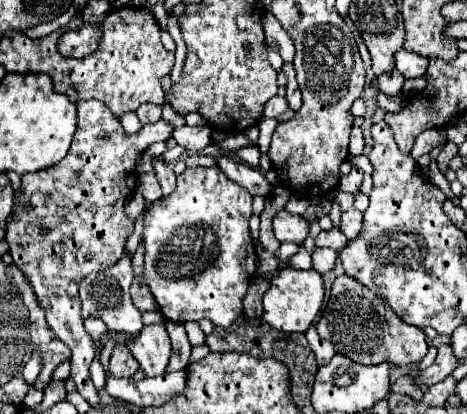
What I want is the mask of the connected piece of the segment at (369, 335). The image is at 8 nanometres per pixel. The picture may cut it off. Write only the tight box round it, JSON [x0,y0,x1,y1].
[317,275,429,367]

